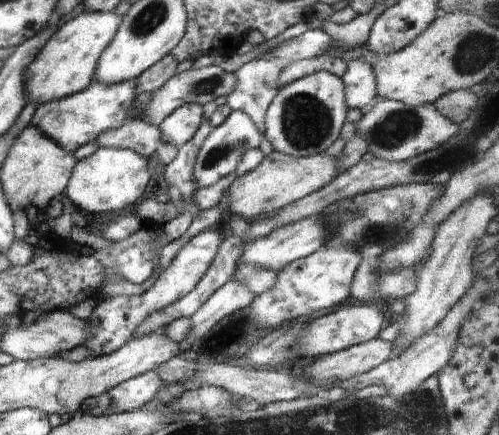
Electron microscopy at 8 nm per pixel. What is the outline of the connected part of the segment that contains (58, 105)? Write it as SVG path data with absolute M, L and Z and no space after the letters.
M93 79L92 83L81 92L40 104L29 125L37 127L62 149L74 153L87 141L96 140L101 133L122 127L124 119L126 119L126 115L130 114L135 101L135 80L119 84L105 84Z

